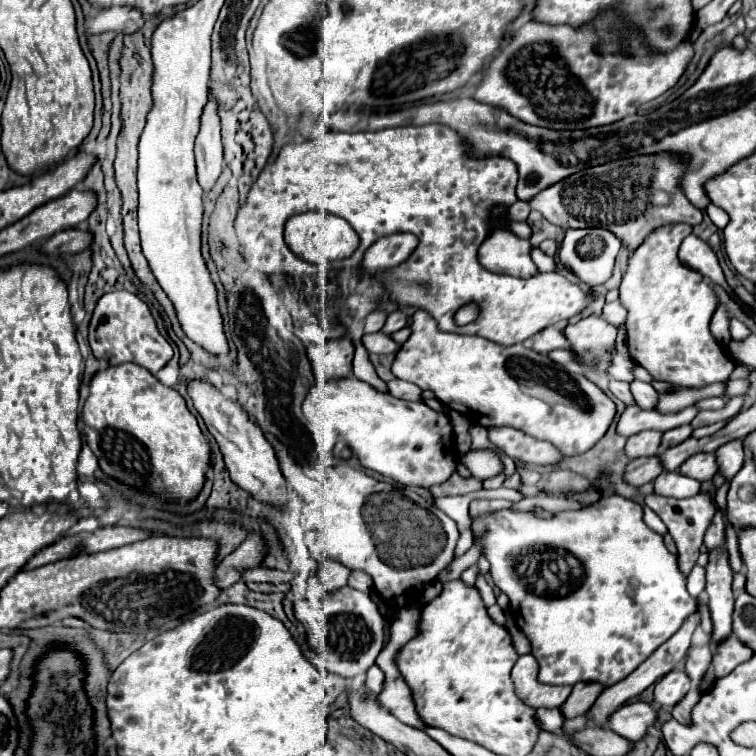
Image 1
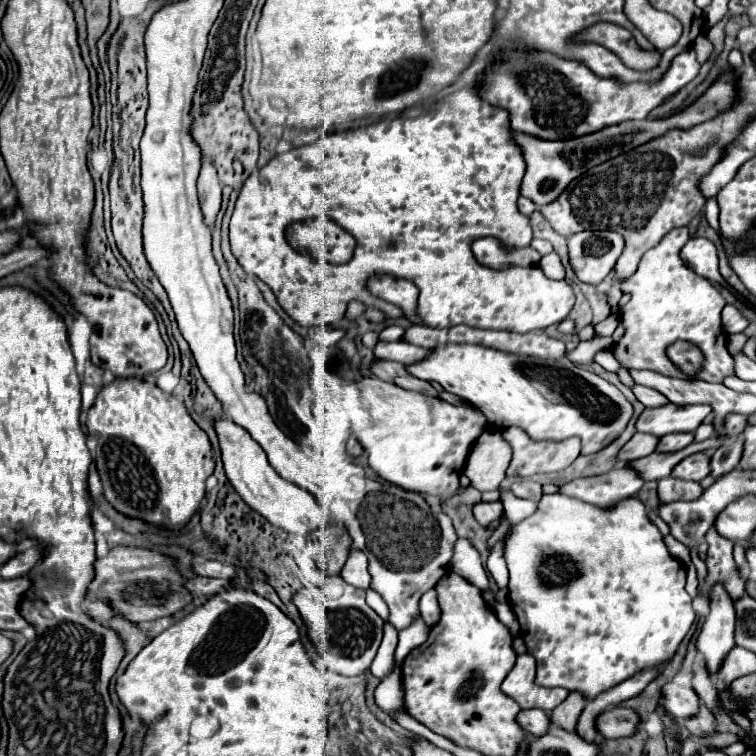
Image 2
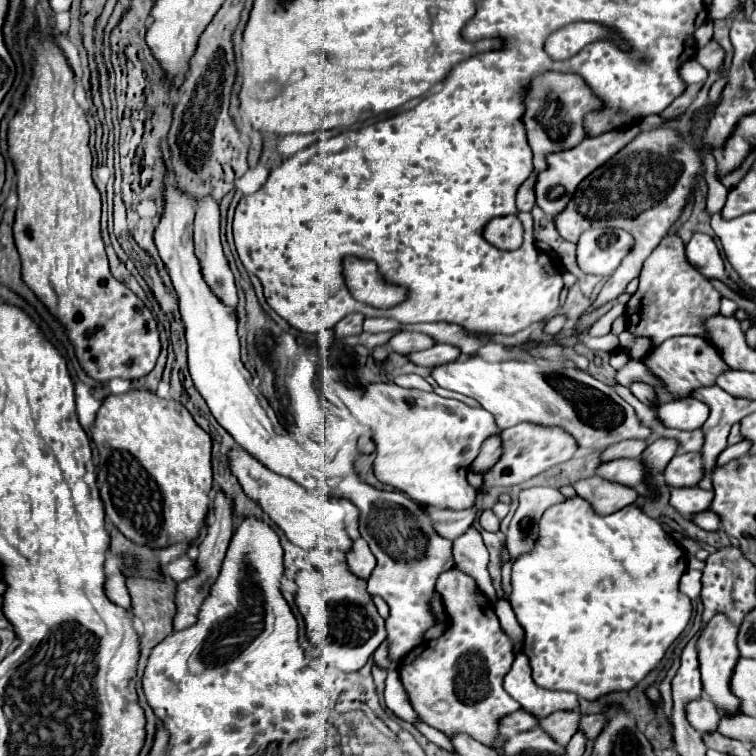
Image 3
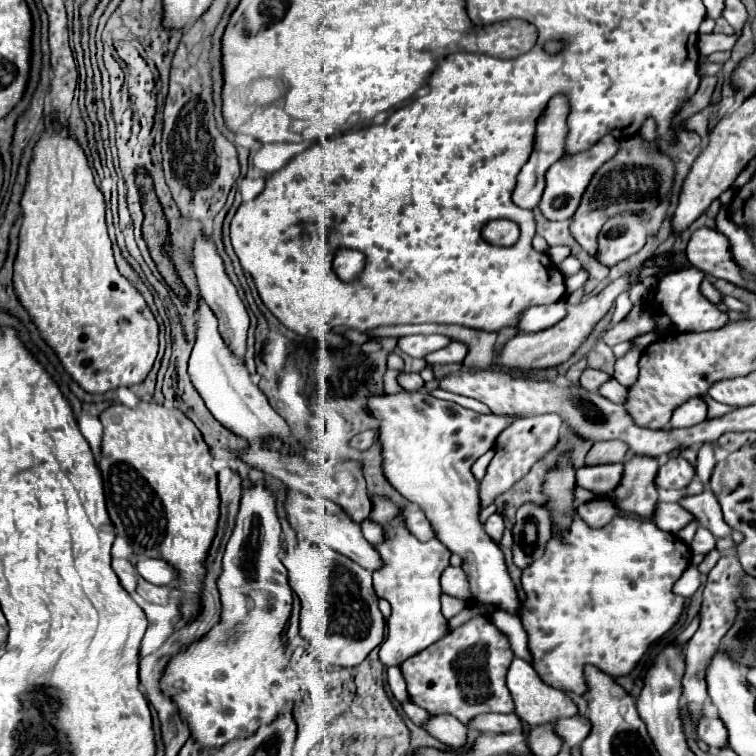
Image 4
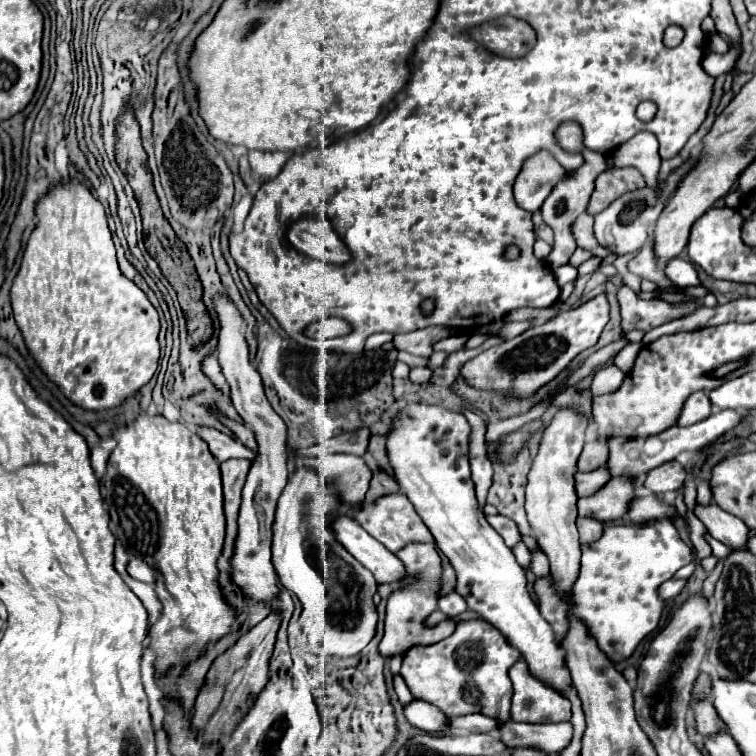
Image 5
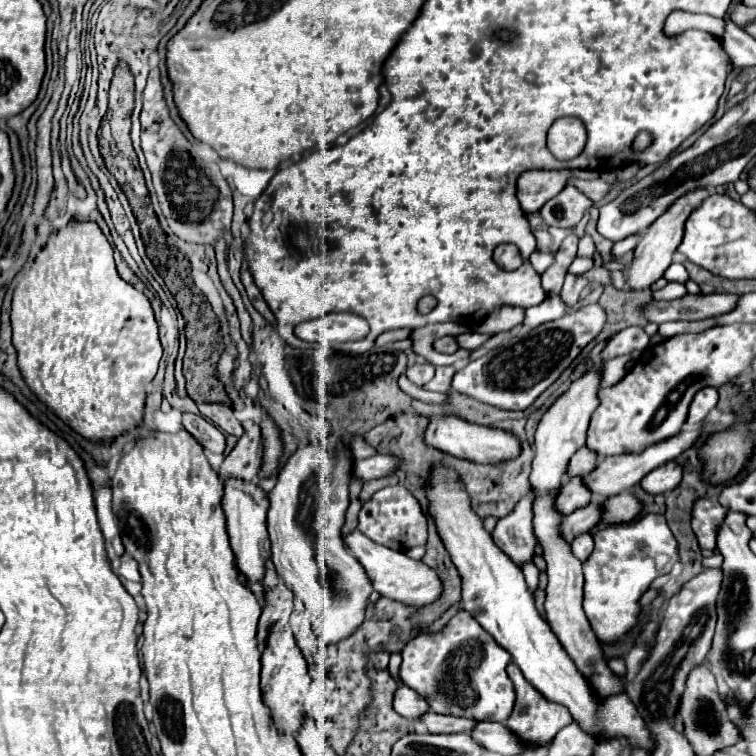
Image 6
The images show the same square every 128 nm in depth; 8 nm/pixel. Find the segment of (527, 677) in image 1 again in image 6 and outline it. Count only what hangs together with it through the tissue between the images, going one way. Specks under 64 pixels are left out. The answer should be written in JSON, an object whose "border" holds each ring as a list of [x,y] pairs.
{"border":[[[510,664],[508,666],[508,676],[510,680],[514,682],[514,690],[516,690],[516,704],[514,704],[514,710],[508,718],[508,728],[512,728],[512,732],[516,732],[524,742],[528,742],[532,748],[538,748],[538,746],[548,746],[548,742],[564,728],[572,722],[572,716],[570,716],[570,710],[560,706],[560,704],[554,704],[554,702],[548,702],[520,672],[520,668],[516,664]]]}

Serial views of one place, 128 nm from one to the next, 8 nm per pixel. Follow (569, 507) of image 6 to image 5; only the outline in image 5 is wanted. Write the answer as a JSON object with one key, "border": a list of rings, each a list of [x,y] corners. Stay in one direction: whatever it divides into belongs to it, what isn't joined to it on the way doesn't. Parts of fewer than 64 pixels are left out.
{"border":[[[606,466],[596,468],[592,472],[576,472],[576,492],[578,496],[592,496],[594,492],[598,492],[608,480],[610,480],[610,472]]]}

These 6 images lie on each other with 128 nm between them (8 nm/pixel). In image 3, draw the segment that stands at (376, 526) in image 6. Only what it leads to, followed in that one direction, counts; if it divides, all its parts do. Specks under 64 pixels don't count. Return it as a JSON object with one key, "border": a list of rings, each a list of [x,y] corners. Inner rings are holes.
{"border":[[[526,422],[502,430],[502,440],[504,440],[504,454],[500,462],[486,474],[486,486],[512,486],[526,482],[556,464],[568,462],[570,458],[574,458],[578,450],[578,442],[562,428],[544,428]],[[428,508],[434,524],[436,524],[436,530],[448,538],[448,540],[454,540],[458,536],[462,536],[470,524],[474,522],[476,518],[476,508],[468,508],[468,510],[436,510],[436,508]],[[356,540],[352,550],[346,556],[347,564],[353,574],[368,579],[372,570],[376,566],[376,559],[365,540]]]}

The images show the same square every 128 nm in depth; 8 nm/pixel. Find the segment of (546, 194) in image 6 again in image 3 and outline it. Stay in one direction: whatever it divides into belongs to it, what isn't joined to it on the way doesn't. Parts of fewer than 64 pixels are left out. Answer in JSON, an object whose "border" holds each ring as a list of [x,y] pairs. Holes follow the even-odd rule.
{"border":[[[540,72],[538,76],[534,76],[524,92],[524,114],[522,114],[522,122],[526,126],[526,138],[528,144],[534,152],[534,170],[544,170],[546,168],[546,160],[544,156],[548,152],[560,152],[564,148],[572,148],[576,144],[580,144],[580,140],[586,138],[586,130],[584,130],[584,116],[588,112],[596,112],[604,108],[604,102],[588,88],[588,84],[584,82],[582,76],[578,74],[564,74],[564,72]],[[530,176],[518,190],[518,196],[516,196],[516,206],[520,208],[520,212],[530,212],[534,208],[534,192],[532,192],[532,184],[534,184],[534,176]]]}

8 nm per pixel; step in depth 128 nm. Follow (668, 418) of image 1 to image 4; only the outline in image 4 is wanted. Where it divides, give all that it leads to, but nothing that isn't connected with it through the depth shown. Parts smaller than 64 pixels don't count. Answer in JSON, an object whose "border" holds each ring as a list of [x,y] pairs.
{"border":[[[690,398],[688,402],[680,404],[670,420],[670,428],[690,428],[706,420],[708,406],[704,404],[702,398]]]}

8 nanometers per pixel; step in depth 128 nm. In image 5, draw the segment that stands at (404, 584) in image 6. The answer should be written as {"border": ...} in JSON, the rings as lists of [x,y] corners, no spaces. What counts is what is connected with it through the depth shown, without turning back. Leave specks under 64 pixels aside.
{"border":[[[338,514],[330,524],[336,540],[364,566],[368,568],[378,584],[400,582],[406,572],[400,560],[374,540],[354,518]]]}

